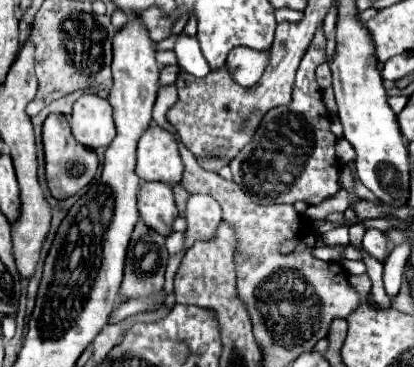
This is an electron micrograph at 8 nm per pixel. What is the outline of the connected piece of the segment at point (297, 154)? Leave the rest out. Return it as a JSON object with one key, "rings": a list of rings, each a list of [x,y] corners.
{"rings":[[[318,27],[300,61],[292,103],[270,109],[254,133],[254,139],[236,155],[236,159],[230,161],[228,167],[232,169],[232,181],[238,183],[238,187],[254,199],[254,203],[294,205],[296,201],[304,201],[306,205],[318,205],[340,191],[340,161],[334,155],[336,135],[330,131],[328,111],[324,103],[320,103],[322,91],[314,75],[316,67],[326,61],[326,37],[322,27]]]}

